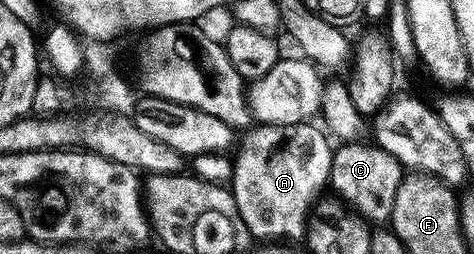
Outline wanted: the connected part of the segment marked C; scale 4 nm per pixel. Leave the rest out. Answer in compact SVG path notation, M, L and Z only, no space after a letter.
M363 140L345 142L331 156L330 183L337 184L343 195L351 197L365 214L363 216L366 221L371 224L383 224L390 219L393 200L404 176L404 165L390 150L379 144L366 146Z

